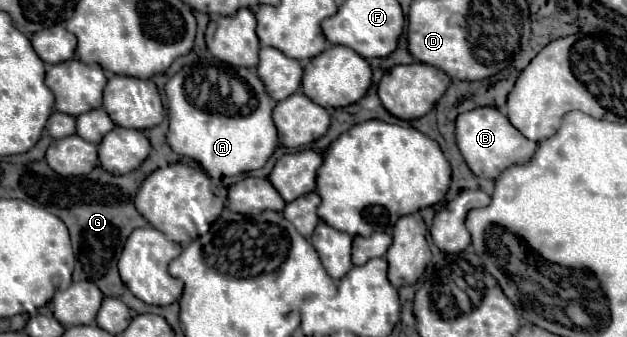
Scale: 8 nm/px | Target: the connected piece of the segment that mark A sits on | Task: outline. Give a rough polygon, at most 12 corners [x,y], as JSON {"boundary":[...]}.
{"boundary":[[181,69],[165,85],[169,147],[209,177],[261,169],[279,139],[255,75],[255,111],[205,113]]}

